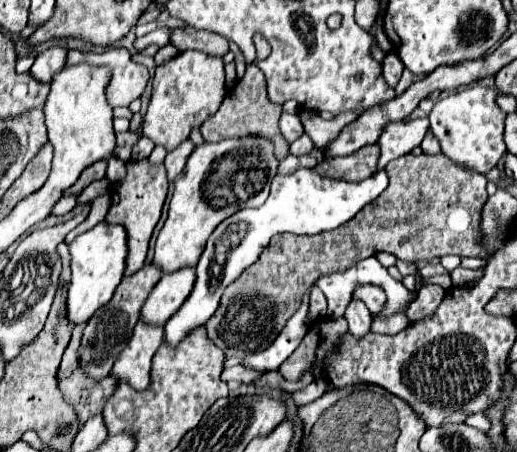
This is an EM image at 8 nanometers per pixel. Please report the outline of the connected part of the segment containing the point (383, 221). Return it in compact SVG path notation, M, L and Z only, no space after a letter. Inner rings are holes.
M407 153L387 163L385 169L391 179L389 187L347 225L317 235L275 235L259 259L225 289L219 309L205 325L207 337L225 357L241 357L267 349L301 307L305 291L321 275L347 271L357 261L379 251L389 251L409 263L431 261L443 255L485 255L485 249L479 245L479 217L487 201L487 179L483 175L451 165L445 153ZM231 301L241 303L229 309Z

